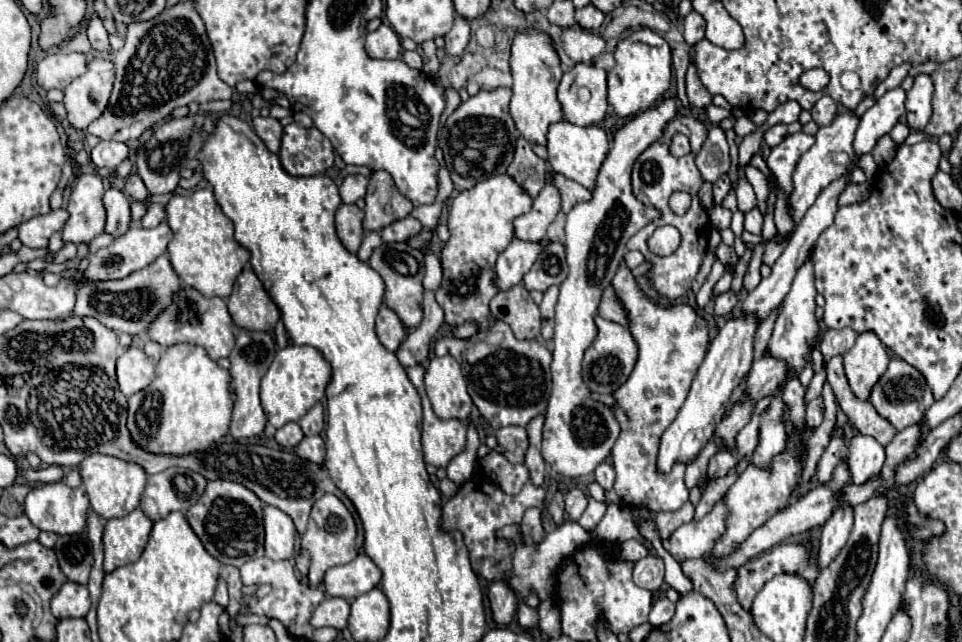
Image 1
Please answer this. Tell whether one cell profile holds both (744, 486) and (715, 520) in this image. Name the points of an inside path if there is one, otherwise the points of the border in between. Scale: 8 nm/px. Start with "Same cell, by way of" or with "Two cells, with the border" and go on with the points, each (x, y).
Two cells, with the border (712, 548), (718, 541), (718, 538), (721, 538), (722, 534), (725, 534), (726, 531), (726, 518), (729, 518), (729, 508), (726, 508), (724, 498)

